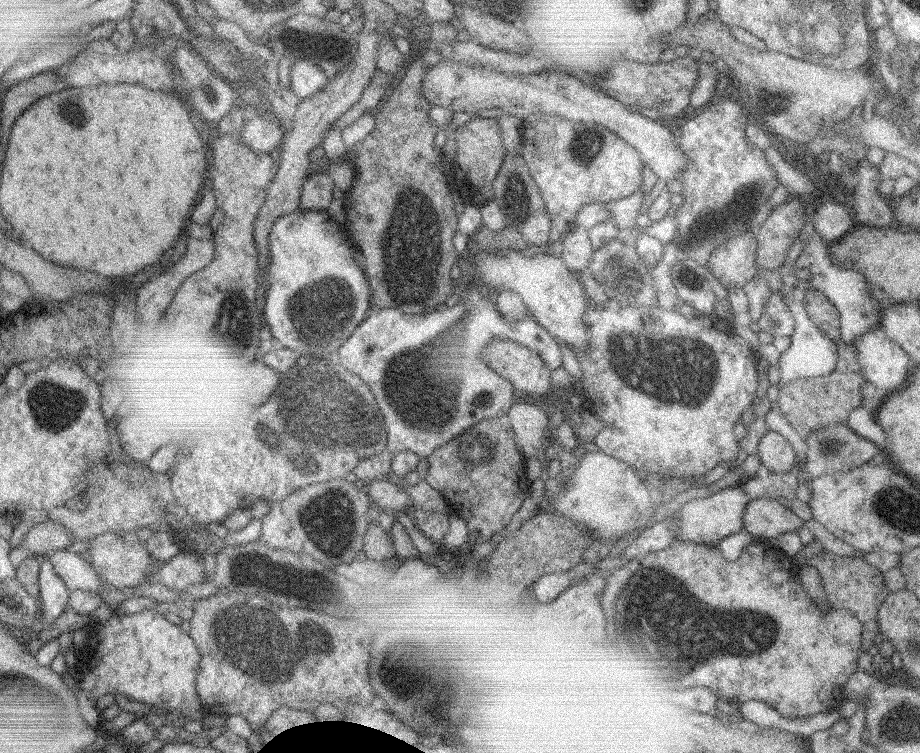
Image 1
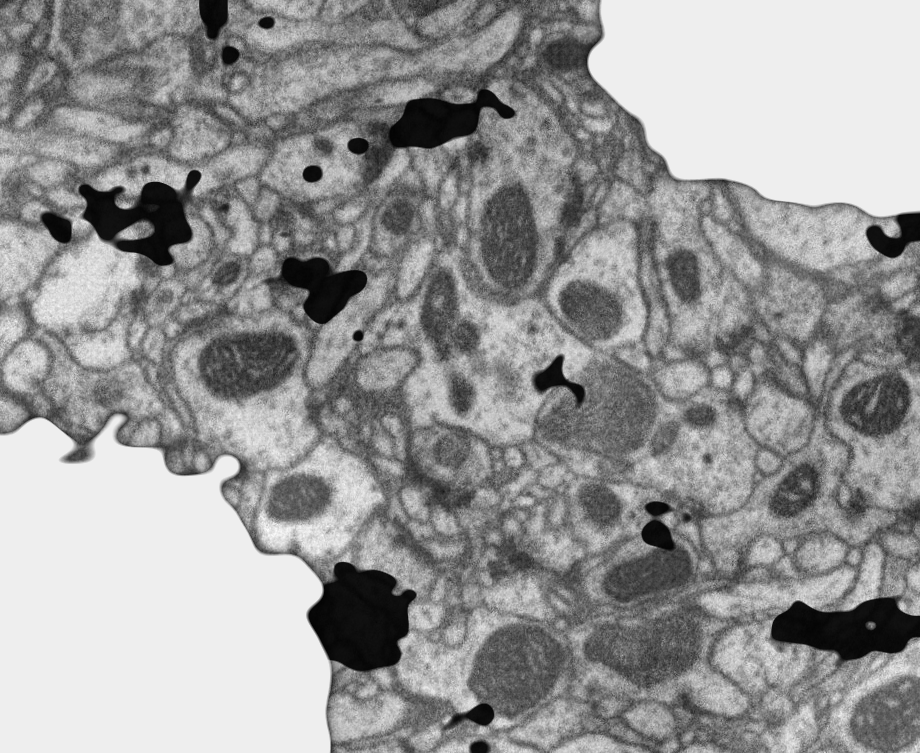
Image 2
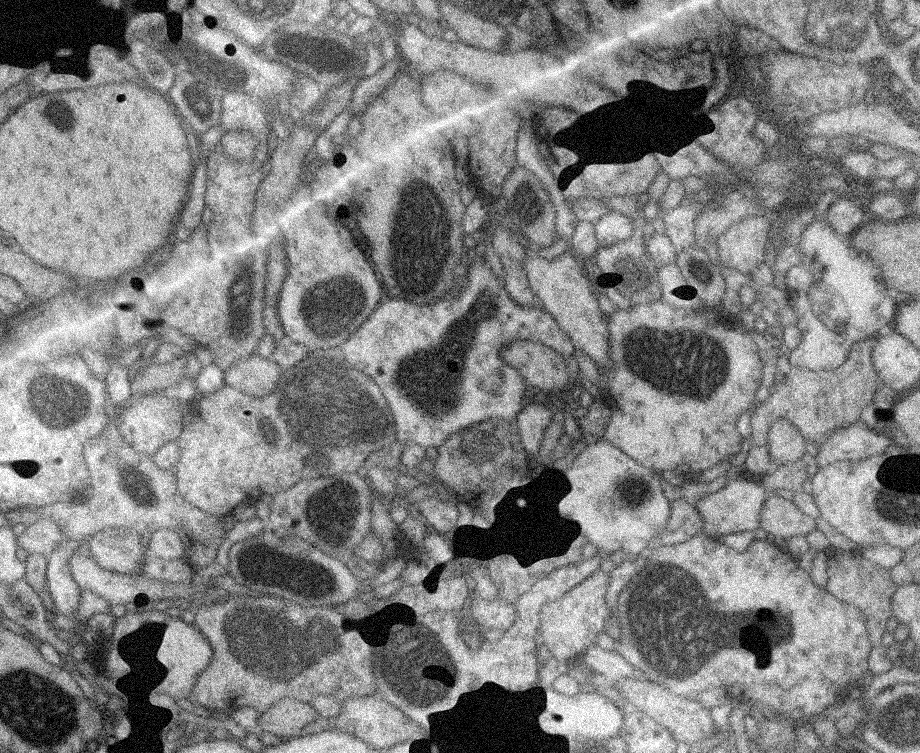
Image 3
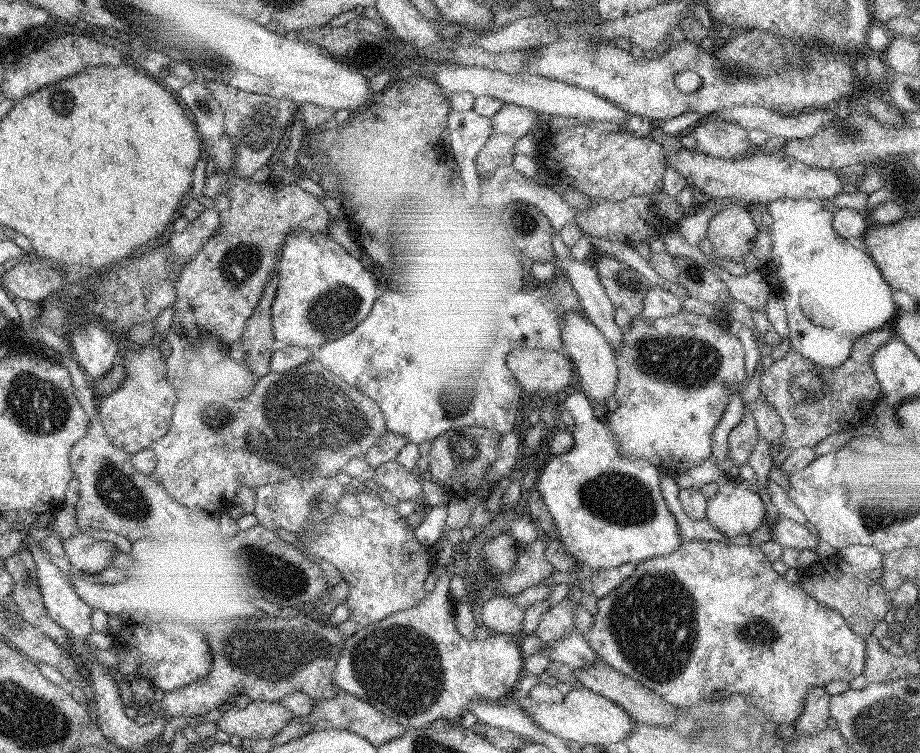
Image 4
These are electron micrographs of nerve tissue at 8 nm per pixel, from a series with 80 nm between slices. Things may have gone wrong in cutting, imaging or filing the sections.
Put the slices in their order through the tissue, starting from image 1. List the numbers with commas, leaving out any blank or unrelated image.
1, 3, 2, 4

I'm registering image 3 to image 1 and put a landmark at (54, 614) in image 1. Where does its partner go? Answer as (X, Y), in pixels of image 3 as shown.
(63, 610)

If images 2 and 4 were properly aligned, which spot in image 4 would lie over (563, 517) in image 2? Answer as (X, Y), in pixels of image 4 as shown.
(356, 517)

